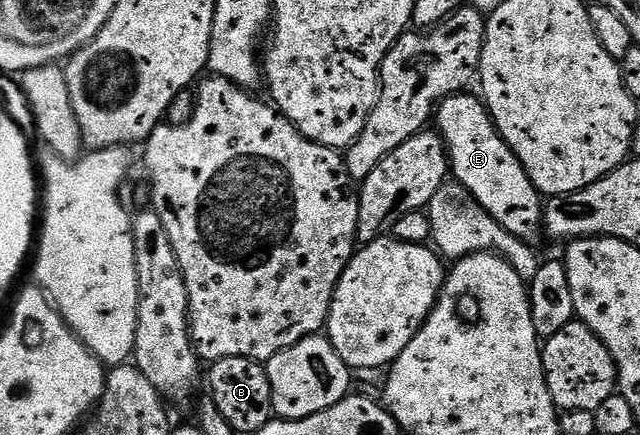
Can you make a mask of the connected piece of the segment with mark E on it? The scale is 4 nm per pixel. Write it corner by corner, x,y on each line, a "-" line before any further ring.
472,92
455,93
435,109
435,129
440,133
449,153
449,167
455,181
463,186
470,198
513,237
529,246
543,237
545,206
543,195
531,183
527,171
501,138
485,102

